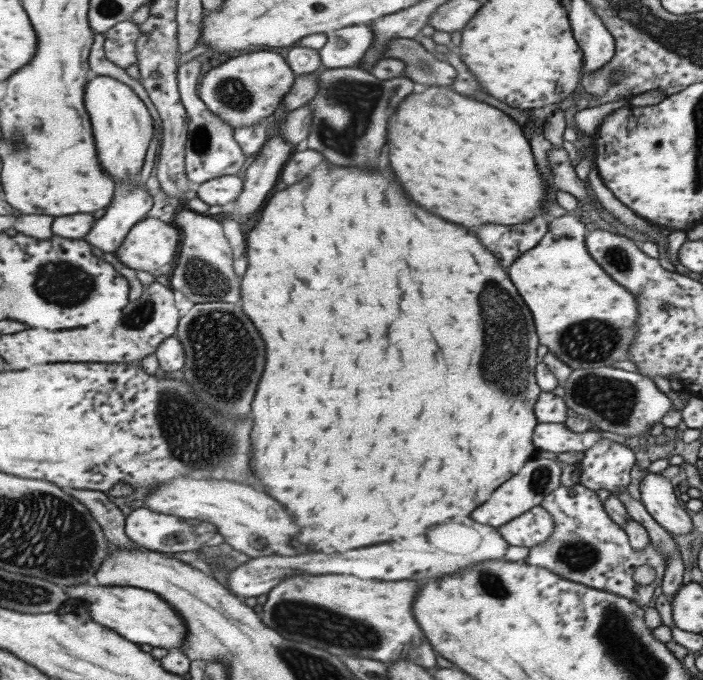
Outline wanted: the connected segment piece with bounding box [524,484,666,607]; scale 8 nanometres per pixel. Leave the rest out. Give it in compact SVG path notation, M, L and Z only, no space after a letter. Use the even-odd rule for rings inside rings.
M579 484L569 488L559 486L545 495L538 505L551 516L553 530L549 538L528 548L524 558L527 564L546 568L565 580L623 596L637 606L643 607L651 600L653 589L660 586L666 558L652 544L642 550L633 550L628 545L626 532L606 515L595 491ZM641 564L648 564L656 572L647 586L638 585L631 579L633 570Z

